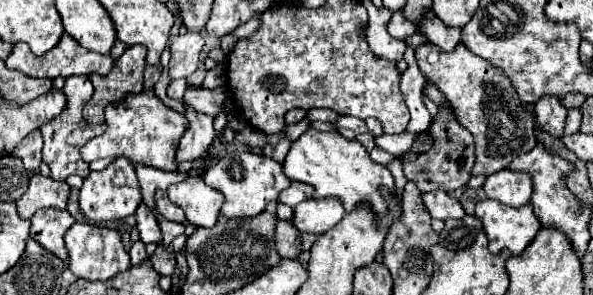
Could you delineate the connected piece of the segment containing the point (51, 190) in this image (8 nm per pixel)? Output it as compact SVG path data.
M36 173L30 179L28 191L16 201L18 215L22 219L30 219L34 215L34 211L38 211L42 207L66 209L68 195L70 195L70 187L66 181L54 181L50 177Z

